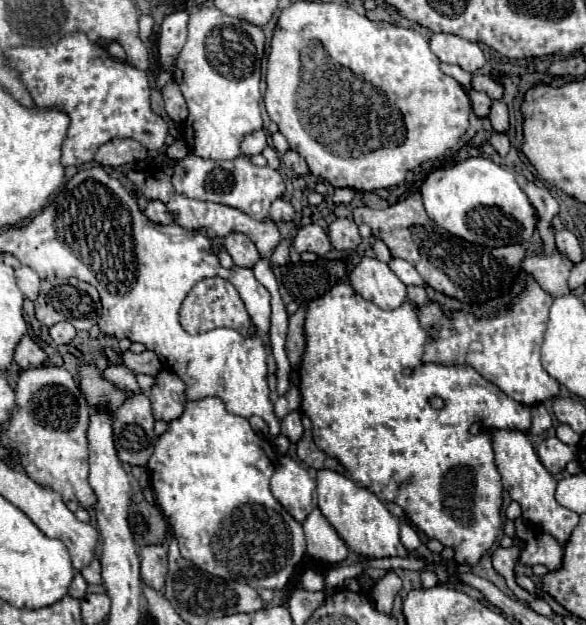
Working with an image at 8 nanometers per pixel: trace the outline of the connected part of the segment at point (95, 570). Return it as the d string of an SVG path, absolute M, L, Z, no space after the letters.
M98 547L95 552L95 556L93 557L93 560L91 561L89 566L87 566L81 571L83 578L86 580L88 584L101 585L103 583L101 577L100 557L101 548Z

